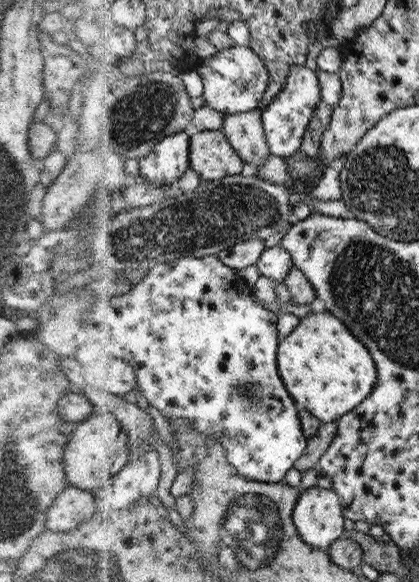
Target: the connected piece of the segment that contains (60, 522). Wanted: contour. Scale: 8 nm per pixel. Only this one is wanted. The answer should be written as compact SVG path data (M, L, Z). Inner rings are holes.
M70 484L67 486L68 488L64 488L50 505L45 522L48 530L74 530L84 520L90 519L97 510L91 491Z

